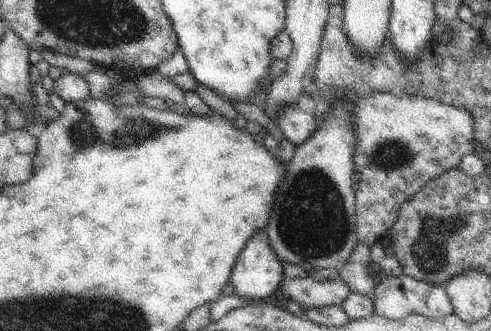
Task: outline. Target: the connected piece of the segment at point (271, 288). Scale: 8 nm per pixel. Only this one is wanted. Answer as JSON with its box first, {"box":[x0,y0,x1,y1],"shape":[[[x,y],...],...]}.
{"box":[229,228,283,299],"shape":[[[262,228],[254,232],[242,248],[240,254],[236,258],[233,270],[231,271],[229,282],[234,286],[234,294],[239,297],[249,299],[264,299],[272,295],[274,291],[281,285],[283,280],[283,263],[275,254],[267,231]]]}

